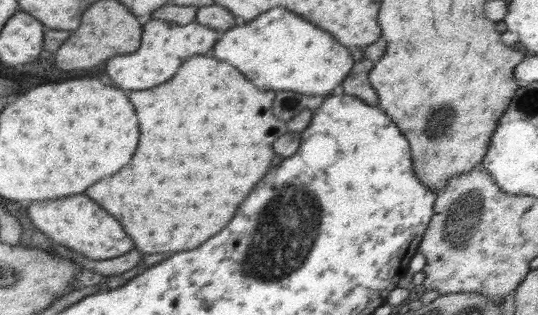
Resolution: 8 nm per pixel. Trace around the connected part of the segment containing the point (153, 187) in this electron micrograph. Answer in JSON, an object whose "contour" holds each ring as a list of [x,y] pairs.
{"contour":[[[211,56],[187,58],[169,82],[129,94],[141,124],[139,148],[123,170],[95,182],[85,194],[117,218],[123,230],[133,238],[137,250],[145,254],[197,248],[229,224],[239,204],[271,168],[275,156],[271,144],[289,132],[285,122],[271,112],[273,98],[273,90],[255,88],[229,64],[217,64]]]}

